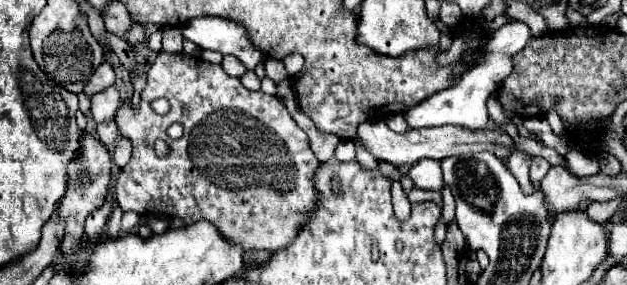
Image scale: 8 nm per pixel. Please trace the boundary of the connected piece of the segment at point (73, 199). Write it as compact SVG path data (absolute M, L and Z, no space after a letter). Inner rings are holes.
M85 133L81 137L81 151L79 151L77 159L71 161L71 165L69 165L67 191L65 191L65 197L59 203L59 209L57 209L57 213L65 221L65 237L61 241L61 251L63 253L75 253L79 249L79 247L75 247L75 237L77 239L83 237L85 217L105 203L109 181L111 181L111 157L109 157L109 151L105 149L105 145L99 139Z

